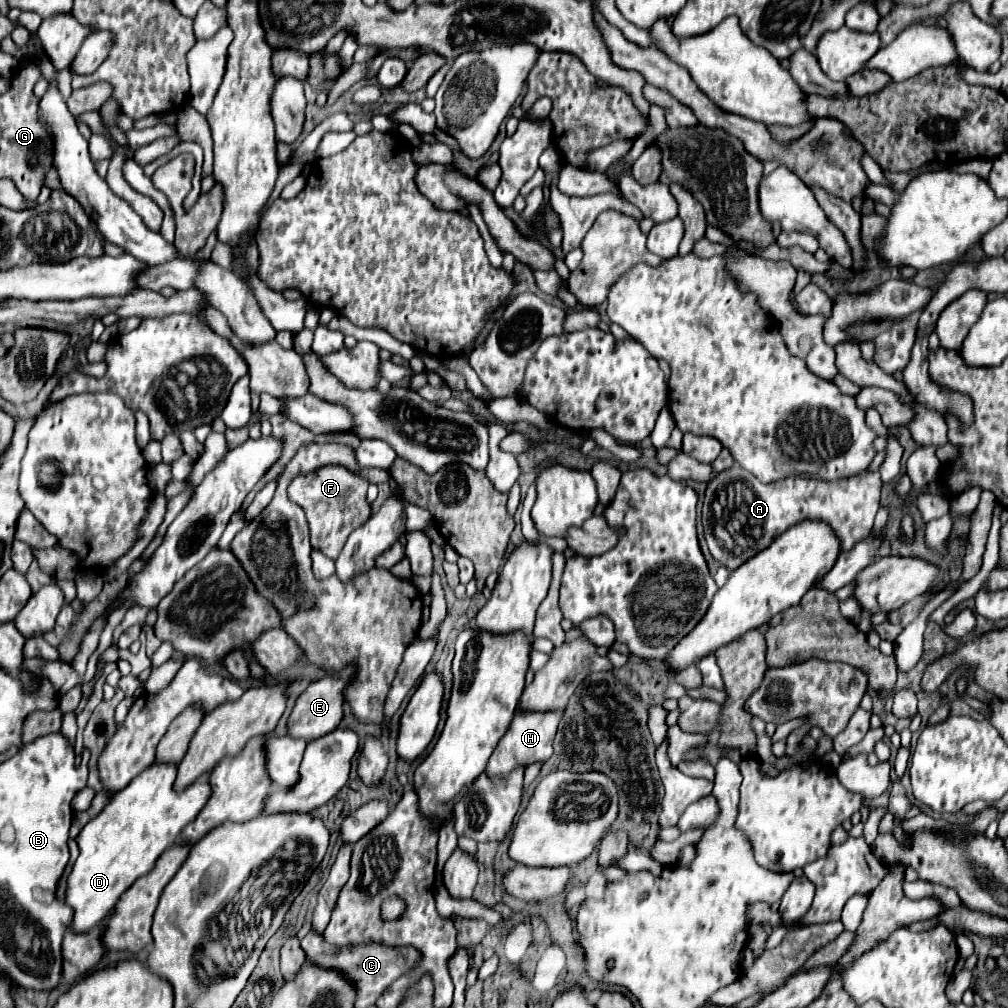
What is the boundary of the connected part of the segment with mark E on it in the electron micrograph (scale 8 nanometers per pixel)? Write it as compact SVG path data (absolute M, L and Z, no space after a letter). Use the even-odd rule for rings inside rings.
M328 675L320 681L314 681L306 687L306 691L296 699L294 709L288 717L288 733L302 741L314 741L330 731L334 731L342 719L342 679L338 675Z

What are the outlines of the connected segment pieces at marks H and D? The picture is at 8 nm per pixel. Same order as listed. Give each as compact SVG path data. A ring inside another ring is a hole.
M548 711L548 713L516 713L512 719L510 729L498 743L494 755L490 757L486 765L486 775L492 777L506 777L518 767L528 767L532 763L544 763L552 755L552 741L558 729L558 723L562 719L562 711Z
M150 765L136 775L112 801L86 823L76 837L80 855L68 875L64 901L74 909L70 931L88 933L102 923L120 895L142 875L146 875L164 849L174 845L180 831L196 819L210 797L208 775L196 779L182 793L172 791L176 765Z

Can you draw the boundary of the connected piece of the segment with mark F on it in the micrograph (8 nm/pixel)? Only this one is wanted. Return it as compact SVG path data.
M340 465L320 467L318 471L300 475L290 483L290 499L304 507L306 519L310 523L312 547L316 551L322 551L326 557L334 561L338 559L348 535L360 525L364 525L372 515L372 507L366 501L366 489L366 479L354 475L352 471Z

